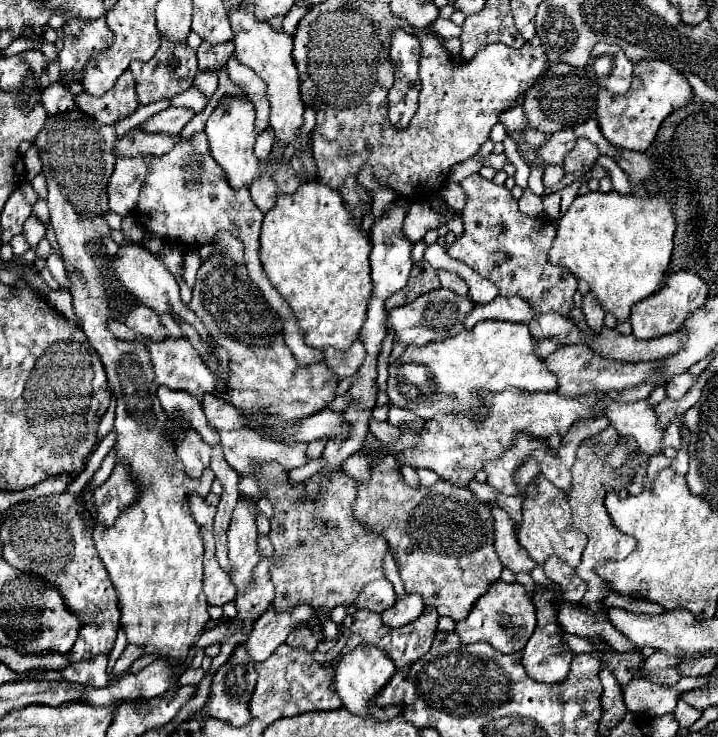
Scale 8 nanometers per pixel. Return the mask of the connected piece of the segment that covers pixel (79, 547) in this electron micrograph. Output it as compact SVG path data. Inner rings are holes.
M63 492L41 496L39 502L19 502L1 512L1 544L1 558L5 562L53 584L61 592L67 608L81 618L83 626L71 650L73 662L91 658L99 652L107 654L113 648L121 618L117 590L97 556L93 530L89 526L89 510L75 494Z

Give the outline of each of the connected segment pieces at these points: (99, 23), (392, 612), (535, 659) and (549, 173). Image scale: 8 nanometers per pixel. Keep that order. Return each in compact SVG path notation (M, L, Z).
M71 18L63 24L63 50L59 52L61 76L67 80L79 80L81 70L85 68L85 60L91 54L109 48L113 42L113 34L105 24L105 18L81 20Z
M401 596L395 600L395 606L387 608L381 616L385 626L389 628L397 628L397 626L405 626L411 620L415 620L417 616L421 616L425 610L425 604L421 600L421 596Z
M539 588L533 596L533 604L537 608L537 628L523 648L523 668L535 680L561 682L569 672L569 662L573 658L573 652L567 646L567 642L563 640L563 632L557 624L557 608L553 602L553 592Z
M549 166L549 168L545 170L545 176L543 176L543 184L545 184L545 188L555 186L563 176L565 176L565 172L563 172L561 166Z

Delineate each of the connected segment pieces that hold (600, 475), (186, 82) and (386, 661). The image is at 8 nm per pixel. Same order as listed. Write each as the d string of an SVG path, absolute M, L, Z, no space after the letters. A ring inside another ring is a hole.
M591 438L583 440L583 444L579 446L577 460L575 460L573 468L571 468L571 474L573 474L573 480L571 480L571 488L567 492L567 498L569 498L569 506L573 510L573 524L575 524L575 528L583 530L587 534L587 538L589 538L589 542L587 542L587 546L583 550L583 560L581 560L581 564L575 570L577 576L581 580L585 580L587 586L589 586L585 596L583 596L583 600L581 600L581 604L585 604L587 608L601 608L601 610L607 612L607 608L601 606L601 598L607 592L611 592L611 586L607 582L603 582L603 578L595 576L593 568L601 560L607 560L607 558L609 560L627 558L631 554L631 550L635 548L635 542L631 540L631 536L619 532L613 526L613 522L611 522L611 518L609 518L609 514L605 510L603 500L605 500L605 494L609 490L615 490L617 494L625 494L625 488L629 484L629 476L627 474L625 476L617 476L617 470L609 470L609 464L603 460L601 454L597 454L597 444Z
M167 36L161 38L161 48L149 62L133 62L129 64L133 78L137 82L137 98L141 104L157 102L157 100L171 100L173 96L191 88L193 78L197 74L197 50L191 48L187 42L173 42Z
M363 642L363 644L355 646L355 648L351 648L347 654L335 656L333 660L325 662L325 666L331 668L337 694L343 700L343 706L349 708L351 712L369 712L377 720L389 720L389 718L399 714L397 708L395 710L393 708L381 710L381 708L375 708L375 704L369 704L369 696L373 696L373 692L377 692L377 688L383 688L385 680L389 680L389 676L393 676L393 672L395 672L393 660L381 648Z

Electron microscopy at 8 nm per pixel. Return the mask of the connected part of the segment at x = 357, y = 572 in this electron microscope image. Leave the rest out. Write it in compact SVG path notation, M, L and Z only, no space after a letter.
M271 464L261 472L259 482L267 490L267 498L275 504L275 516L271 518L269 538L281 556L285 556L285 564L281 568L273 568L273 584L275 584L275 610L289 610L301 602L311 604L321 616L321 632L325 636L325 644L333 646L337 638L337 626L329 618L331 610L339 604L349 606L357 600L357 594L373 580L385 578L383 558L389 552L385 540L367 532L351 512L351 504L357 496L355 480L345 476L343 472L335 472L329 482L325 482L325 490L321 500L301 502L303 484L289 486L285 484L285 468L277 468Z

